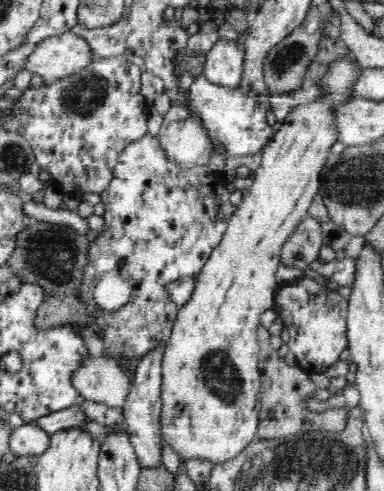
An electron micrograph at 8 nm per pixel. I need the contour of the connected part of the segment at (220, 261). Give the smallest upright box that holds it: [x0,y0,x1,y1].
[161,51,365,463]

